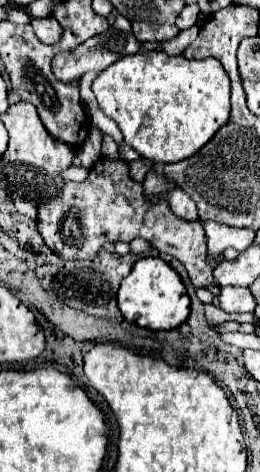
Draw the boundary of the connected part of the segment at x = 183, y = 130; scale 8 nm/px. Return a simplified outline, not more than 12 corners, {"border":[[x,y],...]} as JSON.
{"border":[[127,55],[93,81],[123,141],[153,163],[229,121],[213,57]]}

